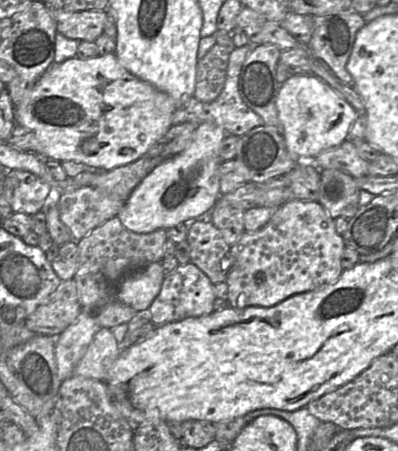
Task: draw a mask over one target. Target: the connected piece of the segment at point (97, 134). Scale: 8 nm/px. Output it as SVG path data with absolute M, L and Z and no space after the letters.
M114 53L98 55L89 59L70 58L62 63L53 63L39 78L34 87L24 95L16 110L16 124L31 130L38 141L38 156L58 161L75 161L86 164L90 170L110 171L140 159L154 144L162 139L173 126L172 118L178 105L170 95L152 84L139 79L123 67Z

